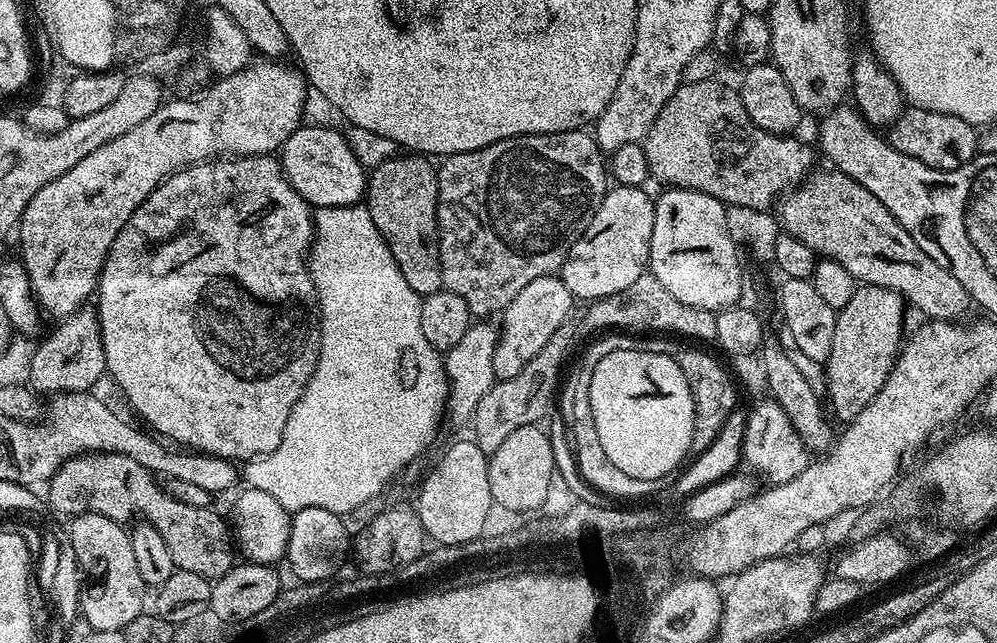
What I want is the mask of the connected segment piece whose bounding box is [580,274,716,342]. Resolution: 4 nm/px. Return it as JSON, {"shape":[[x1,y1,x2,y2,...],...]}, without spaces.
{"shape":[[651,274,638,277,632,285,626,286,626,290,618,290,618,294,591,301,585,308,588,309,580,320,580,332,588,337,605,330,627,330,632,334,671,334,676,338,689,336,692,342,712,342,716,339,716,313,698,306,686,306,686,302,674,298,674,294,670,294,670,290,666,290,666,286,662,286,662,282]]}

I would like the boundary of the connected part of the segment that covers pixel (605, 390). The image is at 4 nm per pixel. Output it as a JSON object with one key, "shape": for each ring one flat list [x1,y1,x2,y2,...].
{"shape":[[614,350,614,354,607,354,598,362,598,366,594,368,593,377,590,378,590,406,593,408,594,423,598,428,599,441,602,442,602,447,606,450,607,457,623,473,630,474,631,478,662,478,663,476,675,473,689,459,690,438,694,434,694,398,690,394,690,386,686,382,686,374,682,374,679,359,675,355,640,353,638,350]]}

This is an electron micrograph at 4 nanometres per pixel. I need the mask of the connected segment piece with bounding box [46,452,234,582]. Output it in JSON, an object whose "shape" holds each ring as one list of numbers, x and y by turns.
{"shape":[[86,452,66,460,51,480,47,481,47,503,65,518,81,516,84,512,102,514,114,522,127,525,143,518,158,530,176,568,202,574,202,578,217,581,227,574,234,563,234,536,230,524,212,508,195,508,173,499,165,485,142,462,113,452]]}

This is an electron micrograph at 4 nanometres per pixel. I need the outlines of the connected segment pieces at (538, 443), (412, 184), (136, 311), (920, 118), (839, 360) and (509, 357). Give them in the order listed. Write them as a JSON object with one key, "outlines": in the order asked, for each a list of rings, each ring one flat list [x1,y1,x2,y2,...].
{"outlines":[[[527,424,514,430,514,434,509,434,502,441,502,446,498,446,498,450,489,455,488,474,493,504,502,506,513,514,535,513,535,508,540,508,547,502,552,480,554,482,557,475,548,432,536,424]],[[397,154,382,162,382,166,371,169,366,189,366,207,370,218,374,218,374,226,378,226,378,234,382,234,386,246,390,246,390,254,394,254,394,262,398,262,402,278,406,278,410,290,414,290,421,298,444,288,440,269,440,234,436,230,436,174,437,169,431,159,420,154]],[[272,154,217,158,206,160,203,164,192,164,160,183,146,198,146,202,134,210,130,222,122,226,118,238,114,238,114,246,110,246,110,254,102,266,100,282,94,293,94,307,100,319,107,375,110,380,112,376,113,382,124,391,133,410,145,420,143,423,153,433,185,449,207,452,210,456,221,456,223,460,233,462,255,460,258,456,268,456,278,450,278,442,282,442,282,430,286,430,286,418,290,418,290,410,294,410,298,398,306,390,320,353,320,314,316,287,312,275,308,273,308,253,313,235,312,205,304,201,294,186,290,186,284,176,283,163]],[[905,107,900,119,887,129,886,139,894,150,902,154,910,154,910,158,918,158,918,162,926,162,926,166,934,166,938,170,954,170,978,155,978,132,973,125,967,124,962,118,954,118,950,114,938,114,938,110,929,108]],[[866,284,857,287,854,298,850,298,850,302,837,311,834,343,830,346,830,358,824,361,823,366,826,400,828,396,832,403,831,415,836,415,841,422,862,414,892,373,892,363,896,361,905,335,904,308,904,297,894,290]],[[559,275,534,278,534,282,528,283,504,308,498,323,498,339,494,350,494,374,497,380,514,378,546,342,554,336,559,328,565,327,568,315,572,312,574,297,570,290,566,290,566,282,562,282]]]}

